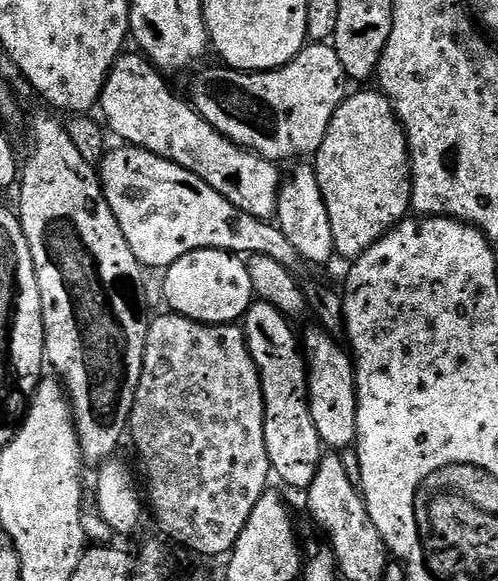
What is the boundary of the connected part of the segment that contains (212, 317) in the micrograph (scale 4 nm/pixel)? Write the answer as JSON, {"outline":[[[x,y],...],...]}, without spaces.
{"outline":[[[208,248],[183,254],[179,262],[164,269],[163,276],[165,276],[165,300],[169,303],[168,311],[191,318],[200,324],[237,324],[255,303],[251,274],[247,274],[247,263],[240,255],[231,252]]]}

